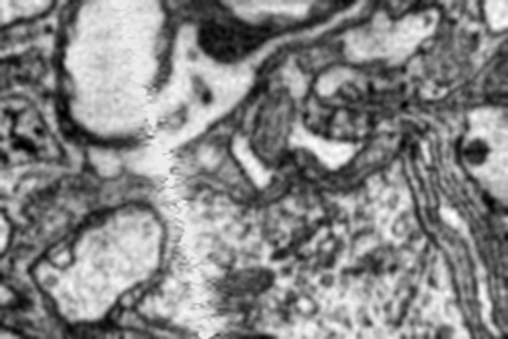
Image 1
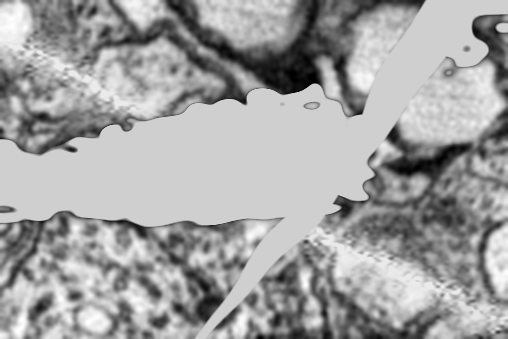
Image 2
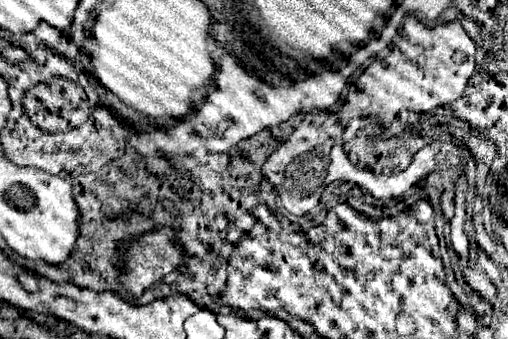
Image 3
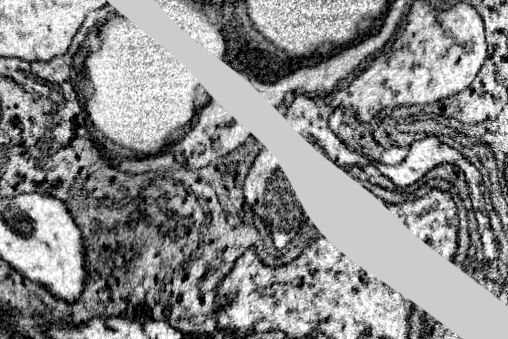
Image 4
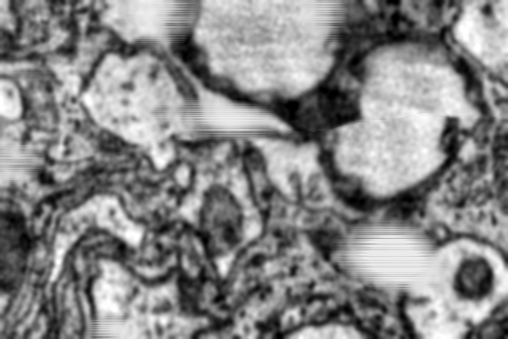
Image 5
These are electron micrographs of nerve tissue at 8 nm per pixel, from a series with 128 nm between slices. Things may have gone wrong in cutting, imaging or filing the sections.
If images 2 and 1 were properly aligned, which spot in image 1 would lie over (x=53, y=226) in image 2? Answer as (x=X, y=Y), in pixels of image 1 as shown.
(x=397, y=213)

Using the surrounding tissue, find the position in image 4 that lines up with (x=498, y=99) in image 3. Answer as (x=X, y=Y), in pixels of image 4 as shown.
(x=498, y=91)

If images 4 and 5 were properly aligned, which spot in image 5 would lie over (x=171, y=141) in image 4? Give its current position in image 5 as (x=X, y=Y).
(x=340, y=167)

